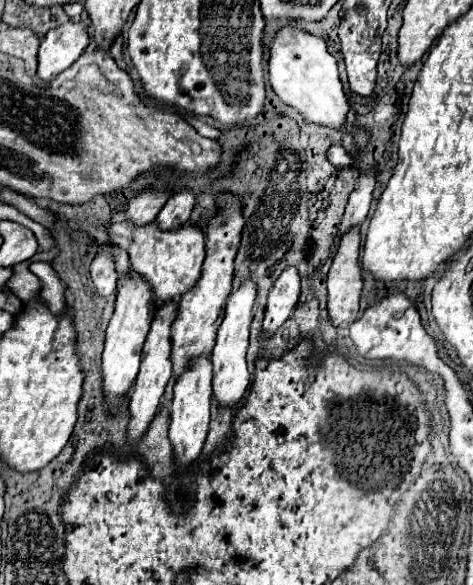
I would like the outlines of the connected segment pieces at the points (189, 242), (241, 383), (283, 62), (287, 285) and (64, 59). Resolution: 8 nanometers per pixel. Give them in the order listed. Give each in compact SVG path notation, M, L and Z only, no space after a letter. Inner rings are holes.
M123 220L107 224L103 230L119 248L127 250L133 270L151 284L159 302L177 300L181 294L191 290L201 276L201 264L205 260L205 234L197 224L183 224L175 230L161 230L155 222L137 226L129 220Z
M245 280L237 286L237 290L233 290L227 298L227 306L225 306L225 318L217 330L217 344L211 352L211 360L213 360L213 394L219 406L227 408L227 406L235 406L247 386L249 386L249 370L247 370L247 362L245 362L245 354L247 354L247 346L249 346L249 324L253 320L253 304L255 304L255 296L257 296L257 286L251 280Z
M283 26L277 30L271 46L269 46L269 82L273 92L291 108L303 114L307 122L343 128L349 102L343 94L343 86L337 72L337 60L327 52L327 44L323 38L309 34L297 26Z
M287 268L277 282L273 284L265 308L265 320L263 328L267 332L275 332L291 314L291 310L297 306L301 292L301 276L297 268Z
M67 22L47 32L39 48L39 78L51 80L63 68L69 68L87 48L91 36L87 26L79 22Z

